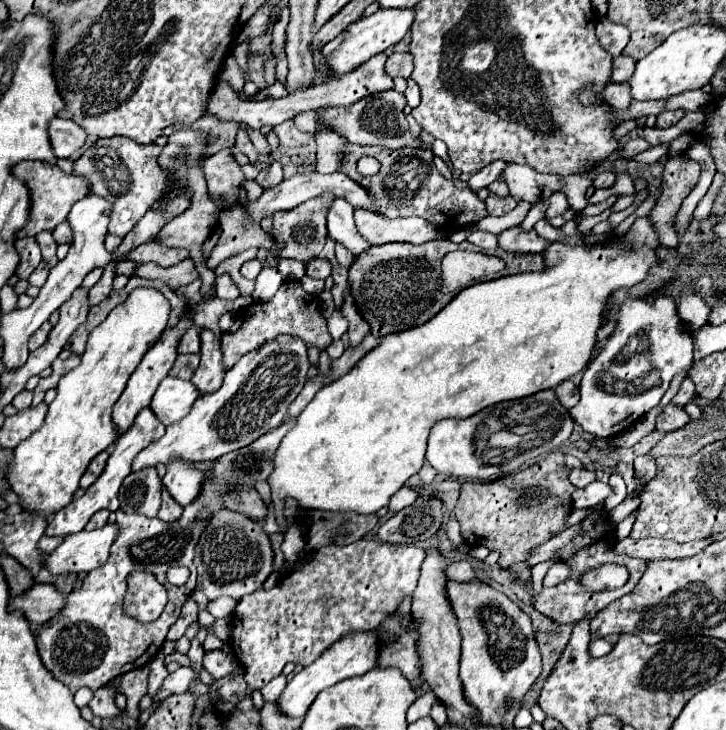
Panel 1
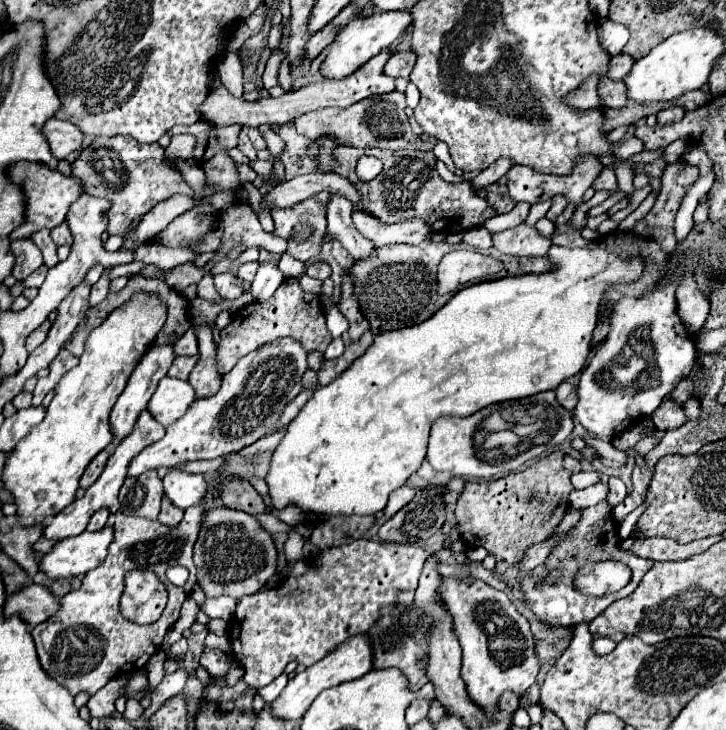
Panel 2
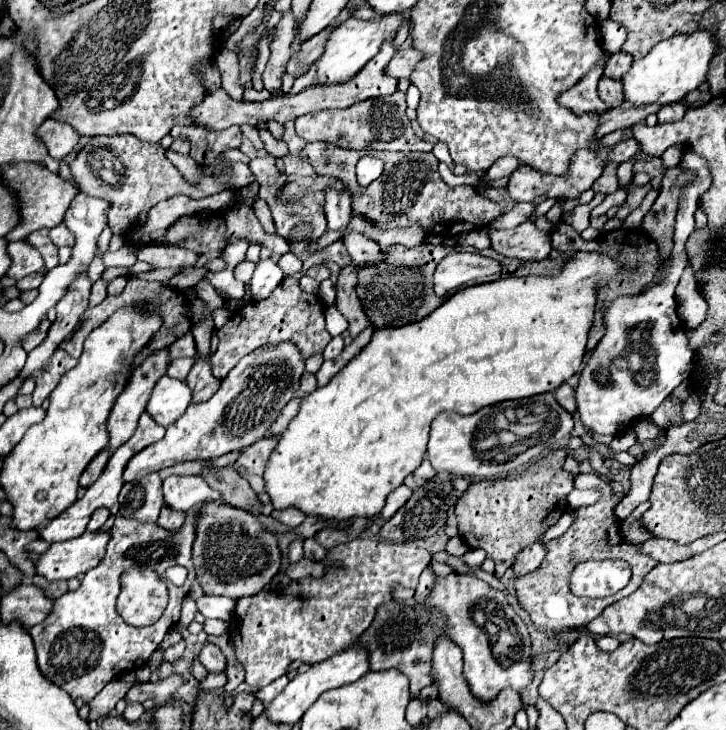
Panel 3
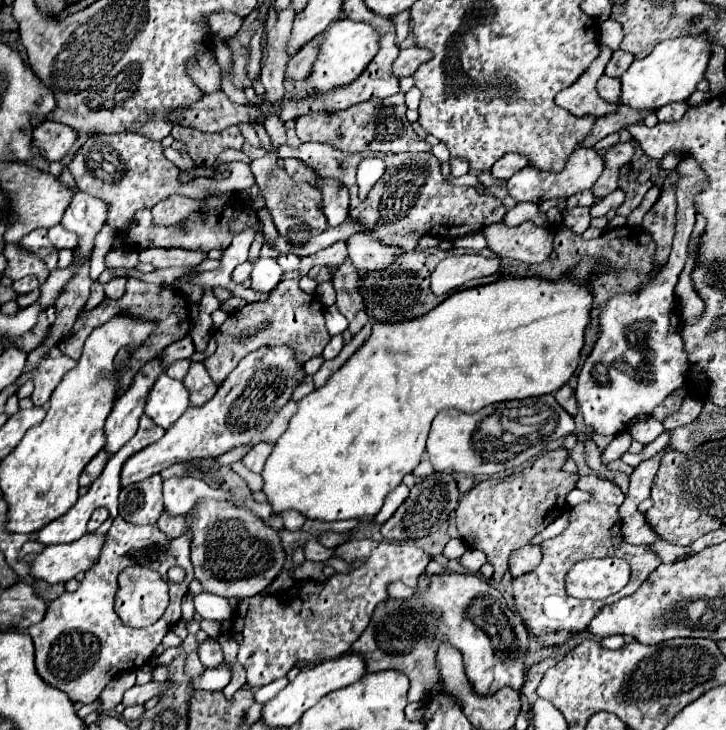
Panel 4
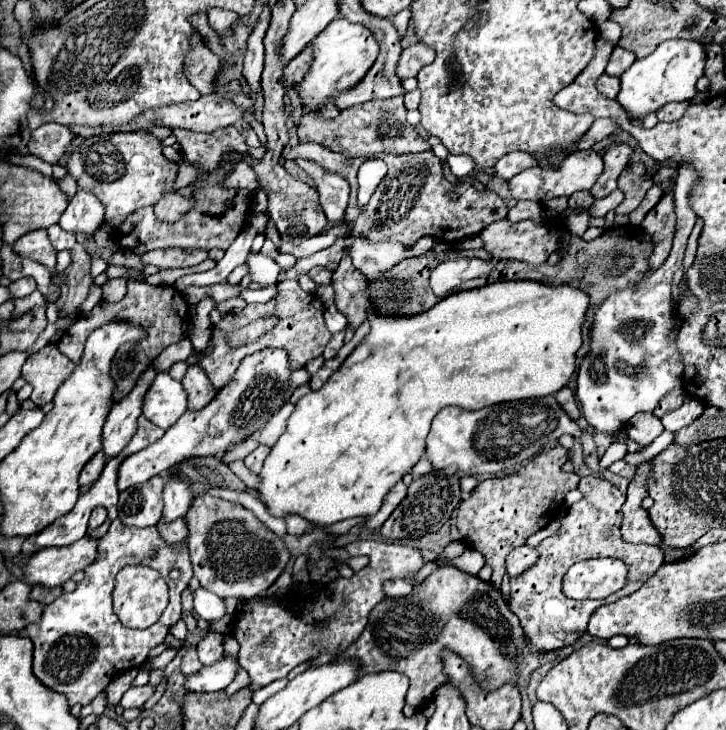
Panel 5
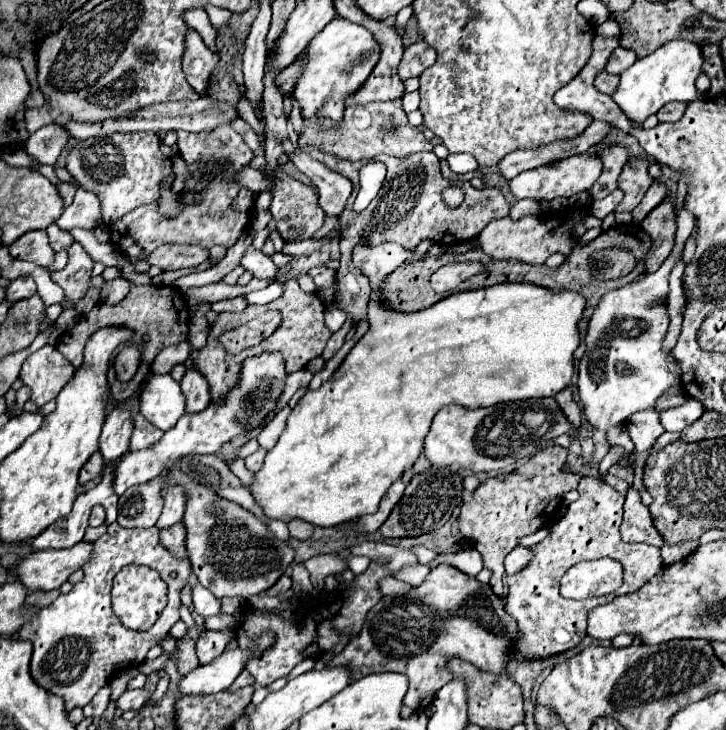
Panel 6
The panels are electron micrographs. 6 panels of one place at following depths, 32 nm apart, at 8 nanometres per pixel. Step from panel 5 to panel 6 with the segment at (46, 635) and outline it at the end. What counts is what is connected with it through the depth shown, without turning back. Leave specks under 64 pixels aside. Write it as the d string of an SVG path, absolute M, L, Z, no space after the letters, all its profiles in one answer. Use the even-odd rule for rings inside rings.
M112 522L108 532L94 542L92 560L82 570L84 578L74 584L72 592L60 594L48 608L42 608L34 620L16 632L18 638L30 640L34 646L30 666L32 678L44 690L62 696L66 710L72 710L74 706L86 706L96 692L104 688L112 676L116 676L116 672L130 666L136 668L144 662L148 650L160 644L160 640L166 638L170 628L180 620L180 590L188 584L188 576L192 574L188 558L176 558L160 544L156 526L148 530L120 528L118 522ZM128 564L150 566L158 570L162 580L168 584L168 606L156 624L144 632L124 628L110 606L112 580L120 568ZM172 570L178 572L176 578L170 578Z

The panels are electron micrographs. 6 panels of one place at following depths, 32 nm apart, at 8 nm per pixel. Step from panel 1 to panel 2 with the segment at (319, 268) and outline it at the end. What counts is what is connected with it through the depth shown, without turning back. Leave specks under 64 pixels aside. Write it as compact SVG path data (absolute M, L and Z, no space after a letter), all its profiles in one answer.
M314 262L306 268L306 274L310 278L318 278L318 280L326 280L330 276L330 266L326 262Z

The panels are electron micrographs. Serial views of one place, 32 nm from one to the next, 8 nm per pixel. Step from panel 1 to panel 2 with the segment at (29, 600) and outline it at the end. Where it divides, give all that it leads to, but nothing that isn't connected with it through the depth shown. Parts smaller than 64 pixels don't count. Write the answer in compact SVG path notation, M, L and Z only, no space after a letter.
M30 584L16 594L10 594L4 604L4 614L20 614L20 618L30 624L30 628L42 624L50 616L54 616L60 608L60 596L52 596L48 588Z

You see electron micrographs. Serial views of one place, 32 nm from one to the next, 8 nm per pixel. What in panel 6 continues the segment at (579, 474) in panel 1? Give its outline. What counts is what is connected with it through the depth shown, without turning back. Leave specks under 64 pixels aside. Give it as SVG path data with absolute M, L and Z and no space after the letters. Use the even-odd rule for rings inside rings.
M584 476L578 484L580 498L572 502L560 522L554 526L552 534L546 536L540 544L536 544L534 560L518 574L508 576L508 596L506 610L518 620L520 642L516 644L518 656L526 658L546 658L552 654L560 654L568 648L580 644L586 636L588 612L600 604L608 604L618 596L640 590L660 568L662 556L660 548L650 544L624 544L620 540L620 516L624 496L614 490L608 482L594 476ZM596 558L614 558L624 566L624 584L604 596L590 600L568 600L560 594L560 578L564 572L580 560L596 560Z

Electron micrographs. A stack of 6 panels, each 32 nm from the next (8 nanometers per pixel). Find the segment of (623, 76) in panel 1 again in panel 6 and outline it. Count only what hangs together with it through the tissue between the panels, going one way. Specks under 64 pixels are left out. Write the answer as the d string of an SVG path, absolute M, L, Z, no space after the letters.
M616 48L606 64L606 72L608 74L622 74L626 68L630 68L630 64L636 62L636 54L632 50L626 48Z

